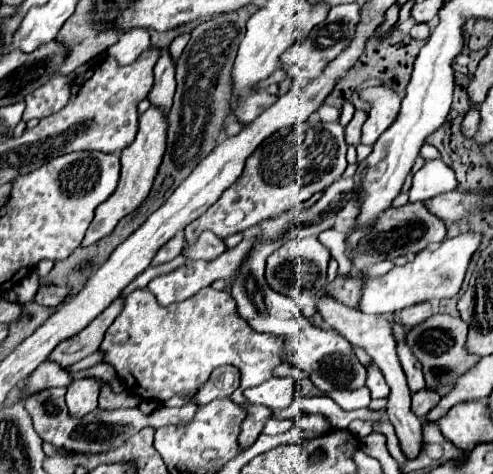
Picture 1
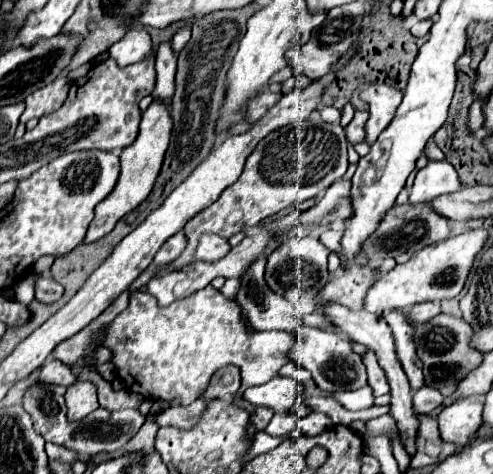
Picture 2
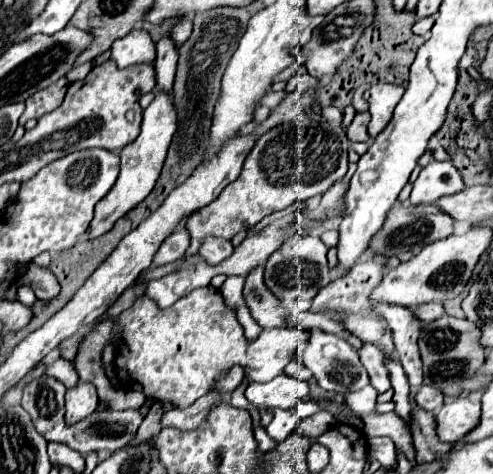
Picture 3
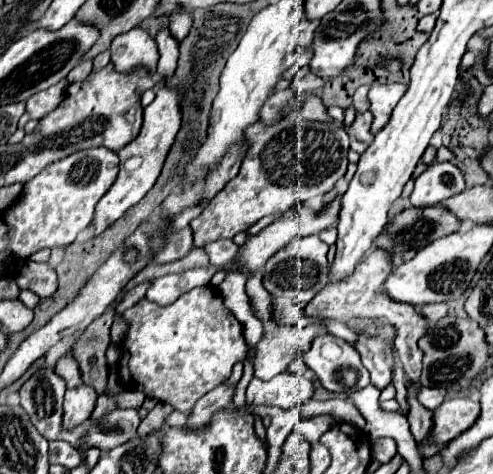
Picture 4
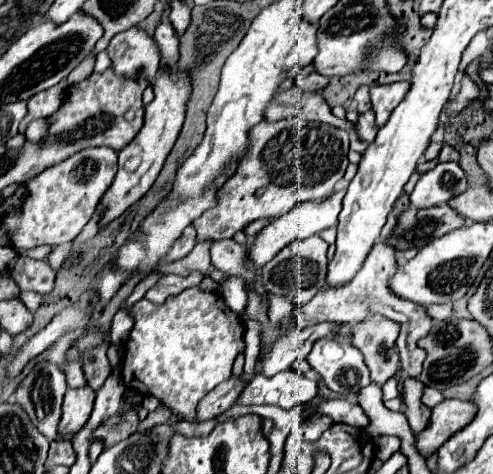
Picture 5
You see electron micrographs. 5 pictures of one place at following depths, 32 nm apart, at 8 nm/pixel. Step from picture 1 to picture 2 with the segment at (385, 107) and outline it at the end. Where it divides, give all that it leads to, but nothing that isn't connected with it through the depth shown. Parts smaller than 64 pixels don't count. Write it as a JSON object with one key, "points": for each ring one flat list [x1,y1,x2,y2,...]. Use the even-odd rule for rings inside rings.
{"points":[[370,84,366,90,362,90,362,98,370,104,370,120,366,122,366,142,372,144,392,120,402,100,402,90,388,84]]}

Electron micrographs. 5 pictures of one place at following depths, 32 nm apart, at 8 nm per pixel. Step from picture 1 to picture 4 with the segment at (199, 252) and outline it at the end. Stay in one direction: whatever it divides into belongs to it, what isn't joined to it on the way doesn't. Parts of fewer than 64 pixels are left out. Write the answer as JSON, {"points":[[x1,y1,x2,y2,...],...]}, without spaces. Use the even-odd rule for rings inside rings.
{"points":[[214,240,206,244,206,252,210,256,210,264,216,268,226,268,230,262,236,264,236,252,240,246,236,246,232,240]]}

